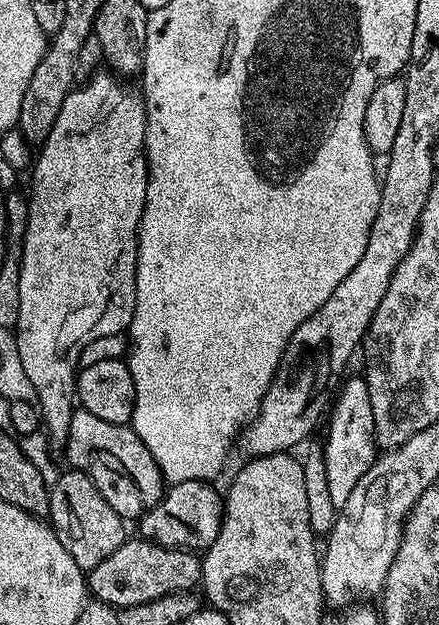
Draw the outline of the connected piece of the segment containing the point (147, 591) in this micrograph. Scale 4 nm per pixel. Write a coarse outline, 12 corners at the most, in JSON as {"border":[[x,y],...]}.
{"border":[[128,539],[86,574],[128,609],[203,580],[194,552]]}

